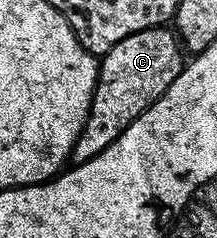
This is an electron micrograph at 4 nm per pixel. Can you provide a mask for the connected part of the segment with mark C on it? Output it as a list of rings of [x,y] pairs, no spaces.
[[[158,26],[123,38],[107,55],[100,57],[97,69],[97,85],[93,91],[93,101],[85,119],[83,130],[73,146],[73,164],[82,164],[98,156],[143,110],[147,110],[180,74],[183,67],[183,45],[176,31]]]

